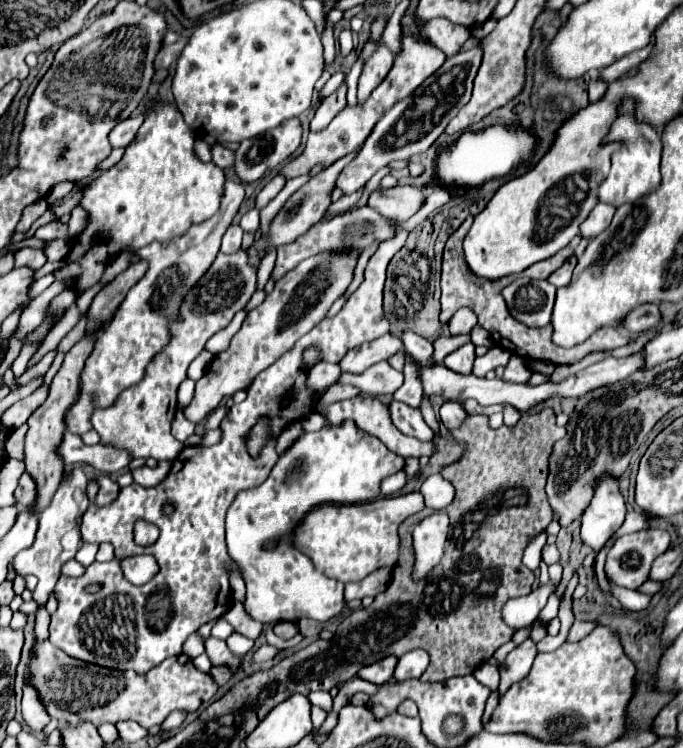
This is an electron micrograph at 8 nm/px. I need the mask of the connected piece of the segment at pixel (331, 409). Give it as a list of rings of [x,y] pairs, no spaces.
[[[356,396],[350,400],[342,400],[336,404],[330,404],[326,410],[326,420],[336,424],[346,418],[352,418],[364,432],[380,438],[390,450],[396,454],[408,458],[416,456],[420,458],[422,454],[430,454],[428,448],[434,448],[432,442],[420,442],[416,438],[404,436],[396,426],[392,426],[388,406],[382,404],[376,396]]]

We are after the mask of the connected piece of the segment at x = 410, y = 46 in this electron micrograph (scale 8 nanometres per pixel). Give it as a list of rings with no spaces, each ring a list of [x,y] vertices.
[[[404,36],[402,38],[402,52],[396,56],[388,78],[384,78],[384,82],[370,94],[370,98],[362,106],[360,104],[356,104],[354,108],[346,106],[324,130],[310,132],[308,142],[304,146],[304,152],[300,156],[296,156],[294,160],[290,160],[288,164],[284,164],[280,168],[280,174],[286,180],[292,180],[296,176],[308,174],[316,164],[322,164],[324,168],[328,168],[332,162],[336,162],[342,156],[358,150],[364,144],[364,138],[368,138],[368,134],[372,134],[376,122],[384,116],[384,112],[390,110],[396,102],[404,100],[408,94],[412,94],[426,78],[430,78],[444,64],[444,60],[446,60],[446,56],[438,48],[434,48],[432,44]]]

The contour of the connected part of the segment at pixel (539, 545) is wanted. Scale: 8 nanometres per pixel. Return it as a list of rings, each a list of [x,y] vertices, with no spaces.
[[[542,532],[540,536],[536,536],[536,538],[526,546],[524,558],[522,558],[524,566],[528,566],[530,570],[536,570],[536,568],[538,568],[538,564],[540,564],[540,552],[542,552],[544,544],[546,544],[546,532]]]

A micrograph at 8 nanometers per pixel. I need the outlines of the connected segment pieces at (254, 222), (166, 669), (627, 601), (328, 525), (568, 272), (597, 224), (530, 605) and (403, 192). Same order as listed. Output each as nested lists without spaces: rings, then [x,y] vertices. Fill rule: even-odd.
[[[253,207],[252,210],[248,210],[242,220],[240,220],[240,226],[244,232],[250,232],[250,234],[256,234],[258,228],[260,228],[260,220],[258,220],[258,210]]]
[[[50,640],[34,642],[26,664],[26,682],[38,688],[40,700],[46,706],[50,718],[70,726],[78,726],[82,722],[92,722],[94,726],[100,726],[104,722],[118,724],[124,718],[130,718],[144,728],[152,728],[156,724],[162,724],[166,716],[176,708],[196,712],[200,704],[208,702],[218,690],[212,676],[200,672],[186,654],[166,658],[162,666],[154,666],[146,674],[136,674],[136,672],[120,672],[120,670],[76,660],[68,656],[64,650],[56,648]],[[44,664],[56,666],[56,668],[52,666],[56,678],[54,672],[50,676],[46,668],[40,674],[36,672],[36,668],[42,668]],[[38,680],[42,680],[42,684],[38,684]]]
[[[608,580],[608,586],[610,586],[610,592],[612,596],[628,610],[646,610],[650,606],[650,596],[646,594],[640,594],[640,592],[634,592],[634,590],[628,590],[628,588],[622,588],[618,584],[612,584],[612,580]]]
[[[420,492],[364,504],[322,504],[292,530],[292,546],[306,554],[318,572],[340,582],[358,582],[382,566],[394,566],[400,552],[398,526],[424,508]]]
[[[572,256],[572,258],[566,260],[566,262],[556,270],[556,272],[550,274],[548,282],[554,284],[556,288],[560,288],[560,286],[568,286],[570,280],[572,280],[572,272],[574,272],[574,268],[576,268],[576,258]]]
[[[598,202],[596,210],[592,210],[592,214],[586,218],[586,222],[580,226],[580,234],[588,240],[596,238],[598,234],[602,234],[610,222],[612,222],[612,216],[614,216],[614,206],[604,206],[602,202]]]
[[[548,582],[546,586],[532,590],[528,596],[508,600],[502,608],[504,622],[514,630],[528,628],[536,620],[540,610],[546,606],[546,600],[548,600],[552,590],[554,590],[554,586],[552,586],[552,582]]]
[[[394,186],[394,188],[376,188],[370,198],[368,206],[376,208],[380,214],[394,218],[394,220],[404,220],[410,218],[424,202],[424,194],[418,186]]]

